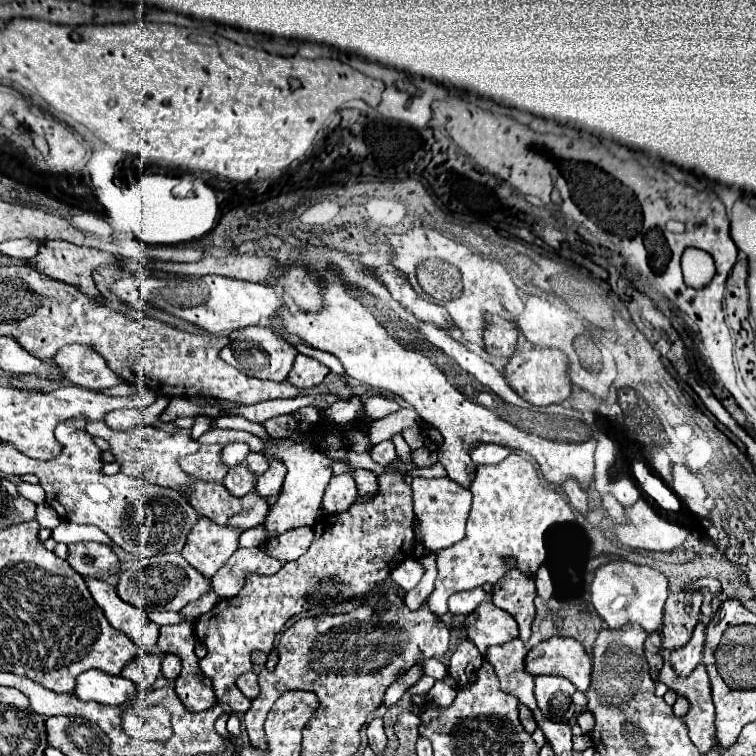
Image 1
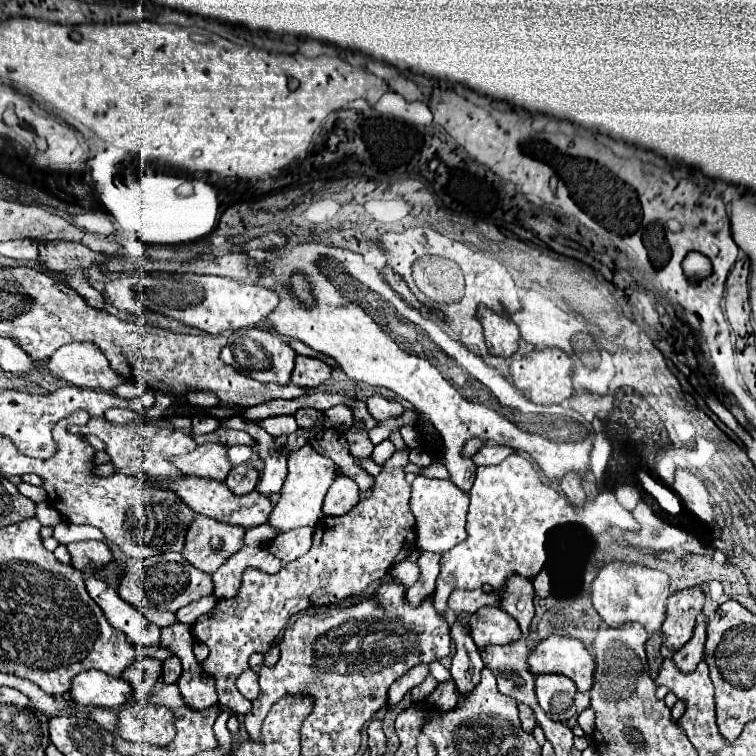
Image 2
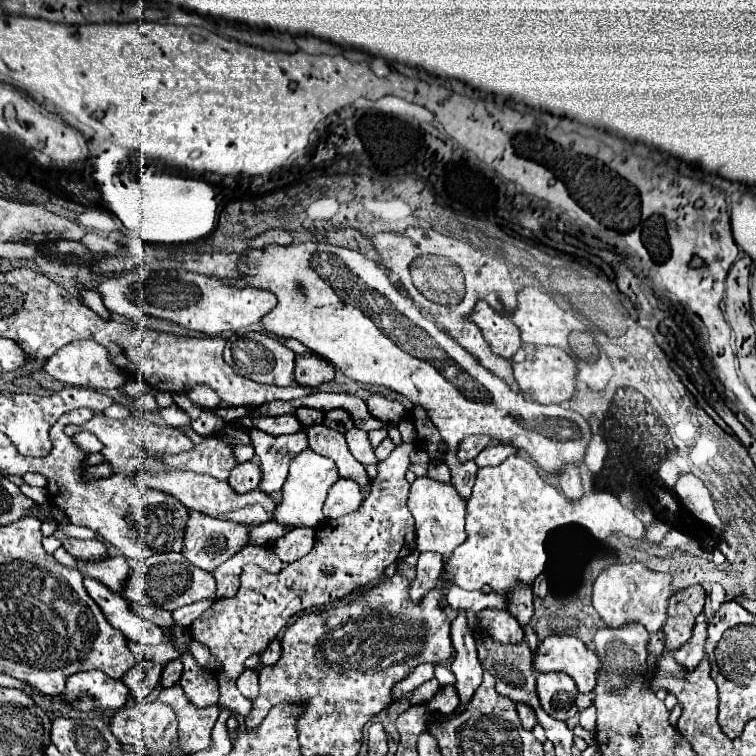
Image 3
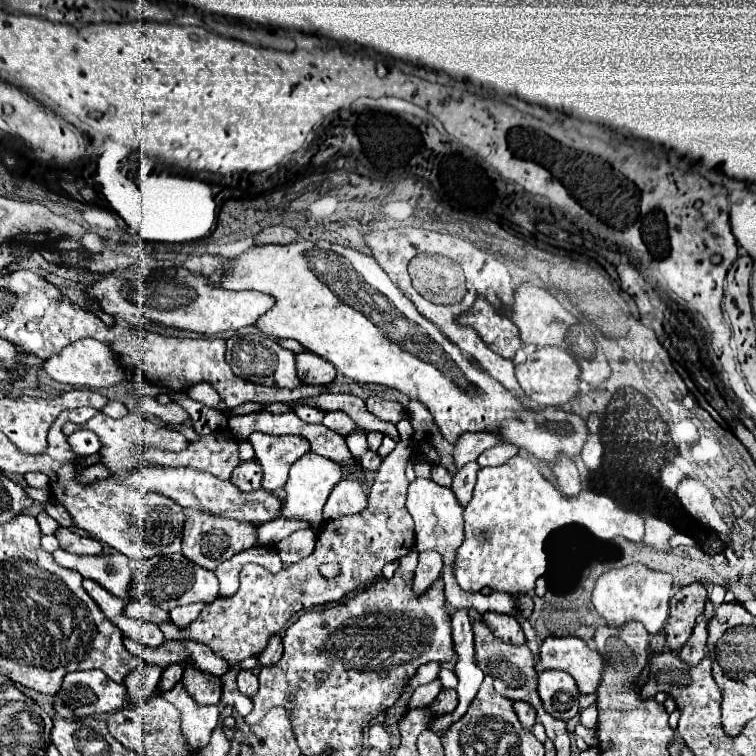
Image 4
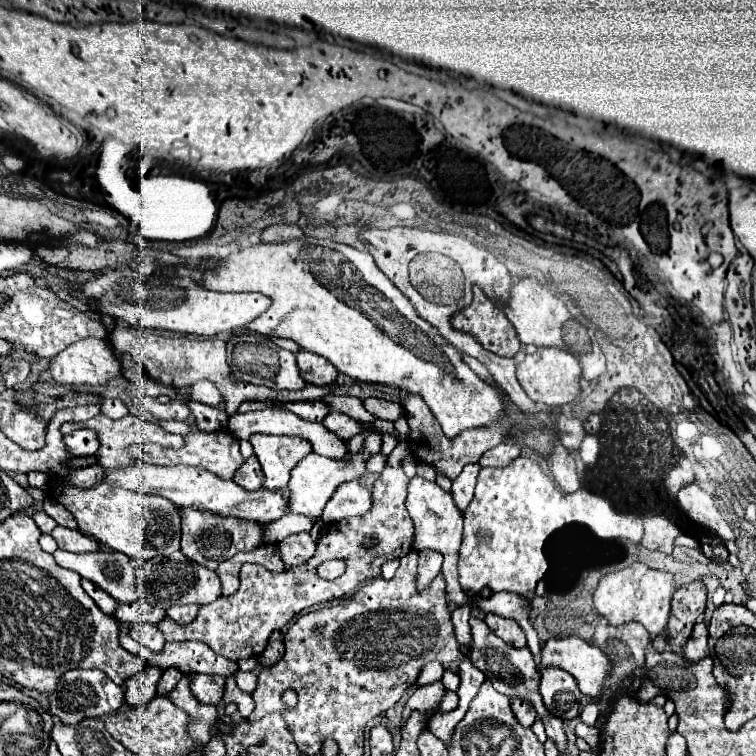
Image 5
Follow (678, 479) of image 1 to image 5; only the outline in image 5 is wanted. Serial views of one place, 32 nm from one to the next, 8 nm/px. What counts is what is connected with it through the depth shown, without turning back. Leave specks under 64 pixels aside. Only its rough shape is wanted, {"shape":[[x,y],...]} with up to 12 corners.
{"shape":[[700,484],[682,488],[678,508],[724,540],[736,540]]}

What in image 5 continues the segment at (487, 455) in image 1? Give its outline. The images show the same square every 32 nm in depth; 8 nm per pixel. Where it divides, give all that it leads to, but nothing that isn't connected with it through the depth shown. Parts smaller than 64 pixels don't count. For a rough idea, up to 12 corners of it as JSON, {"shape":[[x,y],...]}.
{"shape":[[502,442],[480,458],[480,466],[504,468],[520,456],[518,444]]}

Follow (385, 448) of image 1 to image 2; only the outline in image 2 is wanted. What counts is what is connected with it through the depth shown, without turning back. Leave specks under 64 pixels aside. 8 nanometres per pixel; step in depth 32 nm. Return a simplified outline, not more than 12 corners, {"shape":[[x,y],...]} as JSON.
{"shape":[[384,440],[374,447],[372,459],[384,464],[395,452],[394,444]]}

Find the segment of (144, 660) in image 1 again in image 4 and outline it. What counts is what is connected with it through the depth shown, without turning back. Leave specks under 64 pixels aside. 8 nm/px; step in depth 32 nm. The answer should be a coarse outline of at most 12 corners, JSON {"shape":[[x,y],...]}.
{"shape":[[154,664],[124,680],[130,702],[144,704],[156,692],[162,668]]}

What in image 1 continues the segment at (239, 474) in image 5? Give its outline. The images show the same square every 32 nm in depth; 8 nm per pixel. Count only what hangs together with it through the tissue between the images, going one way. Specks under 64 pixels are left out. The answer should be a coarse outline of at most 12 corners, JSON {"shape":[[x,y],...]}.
{"shape":[[232,466],[224,486],[234,496],[246,496],[256,486],[256,476],[244,468]]}

